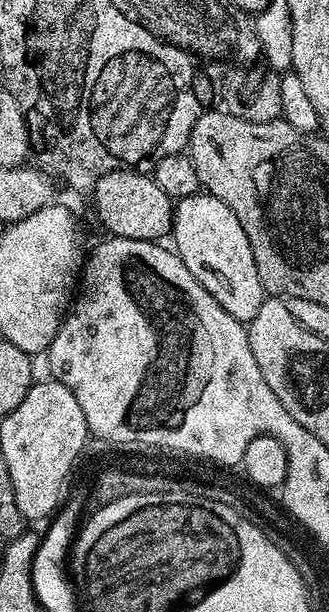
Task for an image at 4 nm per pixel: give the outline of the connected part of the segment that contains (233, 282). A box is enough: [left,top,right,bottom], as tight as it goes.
[173,193,265,324]

